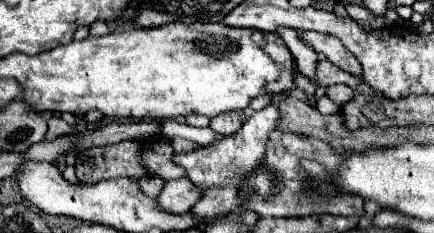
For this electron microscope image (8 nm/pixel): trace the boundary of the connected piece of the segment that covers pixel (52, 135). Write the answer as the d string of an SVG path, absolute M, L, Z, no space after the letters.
M51 117L48 121L48 131L46 133L46 140L54 140L55 138L64 134L71 133L73 128L68 125L61 117Z

